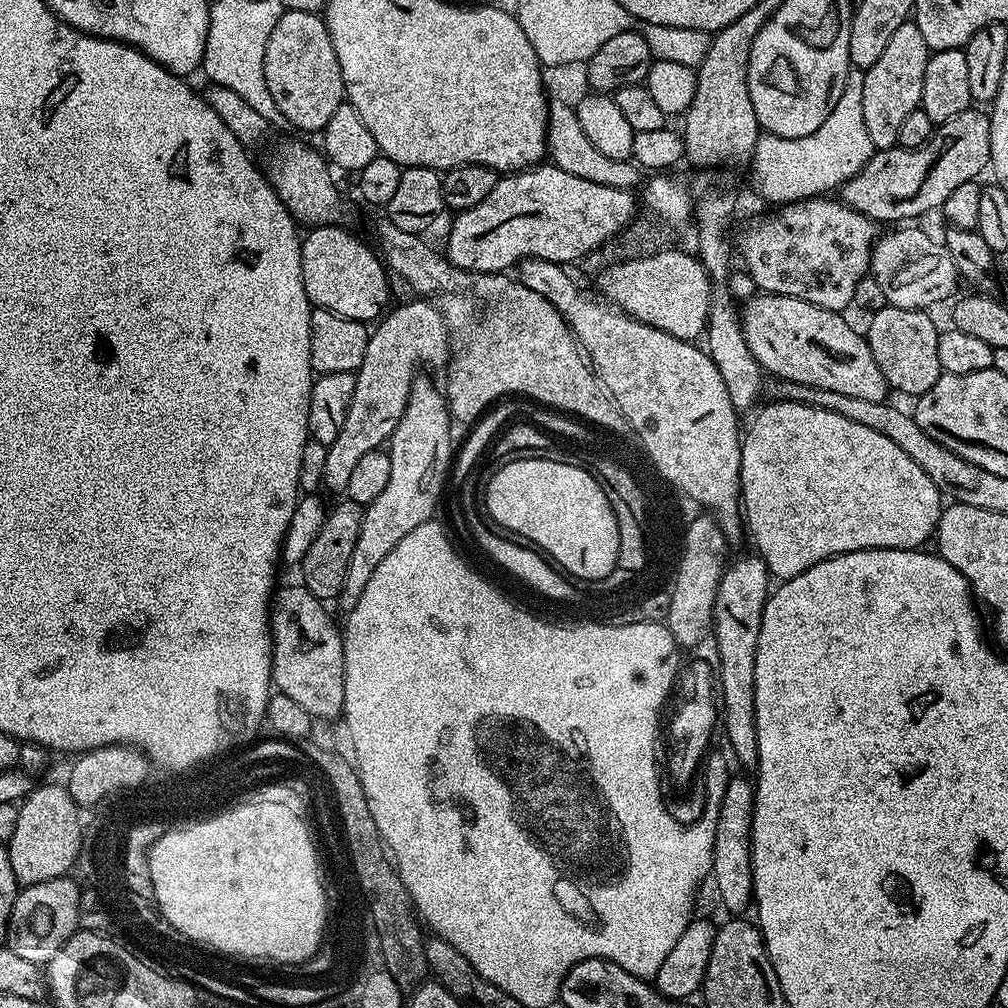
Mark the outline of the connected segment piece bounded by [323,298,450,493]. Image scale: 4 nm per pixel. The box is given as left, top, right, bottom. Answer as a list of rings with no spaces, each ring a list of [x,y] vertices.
[[[412,298],[409,304],[400,304],[396,309],[393,307],[375,325],[377,328],[371,329],[366,358],[362,358],[362,366],[355,373],[354,398],[350,402],[350,410],[346,410],[346,422],[342,422],[338,438],[328,445],[323,483],[325,489],[343,493],[355,464],[365,454],[370,454],[370,450],[383,449],[386,442],[391,441],[406,410],[412,382],[419,373],[416,371],[419,368],[443,369],[449,363],[448,328],[444,325],[443,314],[432,304],[435,303],[424,298]]]

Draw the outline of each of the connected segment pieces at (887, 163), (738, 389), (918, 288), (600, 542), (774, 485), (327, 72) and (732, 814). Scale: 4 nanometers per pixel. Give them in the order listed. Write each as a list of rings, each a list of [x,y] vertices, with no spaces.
[[[970,106],[962,114],[954,114],[954,118],[935,125],[931,138],[916,148],[897,146],[873,151],[866,166],[840,185],[839,199],[858,210],[858,214],[866,214],[877,222],[912,222],[915,216],[943,209],[953,190],[962,186],[962,182],[976,180],[979,172],[989,167],[991,125],[987,111]]]
[[[714,280],[711,290],[706,351],[714,364],[718,366],[719,373],[722,374],[722,380],[726,383],[731,402],[738,412],[744,412],[757,400],[762,388],[764,372],[746,345],[744,331],[740,326],[740,310],[734,296],[730,294],[728,282]]]
[[[900,226],[897,232],[888,232],[877,239],[872,248],[872,267],[870,275],[882,286],[887,303],[894,308],[915,308],[917,310],[931,309],[931,304],[940,304],[958,285],[958,273],[954,261],[950,258],[948,251],[944,249],[943,243],[932,236],[927,236],[916,226]]]
[[[515,460],[512,468],[504,468],[504,472],[492,480],[488,504],[492,504],[492,512],[496,512],[496,517],[504,520],[508,528],[516,528],[524,536],[539,541],[548,551],[556,553],[567,568],[580,572],[580,576],[604,576],[604,572],[612,568],[613,558],[618,558],[618,522],[614,510],[595,478],[577,466],[556,460]]]
[[[773,399],[773,404],[768,404],[752,420],[752,425],[747,425],[740,442],[740,499],[742,501],[742,520],[746,525],[746,532],[752,535],[756,543],[755,555],[764,559],[769,573],[777,576],[777,581],[783,582],[810,570],[823,560],[829,560],[831,556],[841,556],[847,552],[858,550],[870,550],[871,548],[914,548],[921,546],[933,539],[936,531],[936,523],[940,520],[942,511],[942,497],[940,492],[926,478],[926,470],[902,450],[902,446],[894,446],[890,438],[878,434],[875,430],[869,430],[858,422],[850,422],[850,418],[842,418],[842,414],[834,414],[834,410],[822,410],[809,404],[803,404],[797,400]]]
[[[284,11],[266,42],[265,76],[275,105],[282,110],[293,129],[323,133],[334,110],[346,100],[334,42],[330,42],[328,27],[315,12]]]
[[[744,776],[727,777],[724,793],[720,799],[718,810],[718,830],[714,830],[714,854],[712,855],[711,883],[716,883],[716,892],[724,903],[728,914],[744,914],[753,907],[752,899],[752,815],[754,814],[754,784],[751,779]]]

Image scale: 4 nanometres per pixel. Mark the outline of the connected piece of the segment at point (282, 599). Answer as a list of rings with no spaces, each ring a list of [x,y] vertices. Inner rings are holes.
[[[296,582],[289,588],[275,589],[270,609],[272,626],[272,683],[275,691],[294,698],[302,710],[306,710],[317,721],[335,721],[344,710],[344,638],[339,623],[332,621],[325,601],[319,600],[303,583]]]

